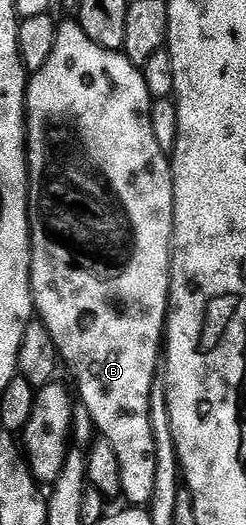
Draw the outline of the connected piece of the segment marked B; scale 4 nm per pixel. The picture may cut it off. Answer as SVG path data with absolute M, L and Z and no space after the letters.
M65 21L59 22L58 32L56 33L56 45L52 45L52 53L49 54L48 61L44 61L41 69L29 76L26 84L26 130L28 132L26 163L30 166L30 284L34 290L34 309L37 318L48 329L48 333L52 333L54 344L58 346L59 356L64 360L65 366L66 363L70 366L70 371L74 374L75 381L78 382L76 395L80 400L81 406L91 415L91 421L95 425L97 434L105 442L112 445L112 449L120 461L122 480L124 481L124 499L130 505L146 505L146 502L153 497L154 490L158 487L158 455L154 452L154 427L150 424L150 398L154 395L154 374L157 371L159 374L160 371L160 348L164 343L166 313L170 305L170 272L172 270L172 244L174 242L174 172L167 152L165 155L162 152L161 145L158 144L158 135L154 132L154 119L150 116L150 103L152 104L152 96L146 84L146 78L142 76L141 70L135 67L126 58L125 54L109 51L100 45L96 45L96 41L92 41L88 37L88 33L84 33L84 29L76 21L70 21L70 23L65 23Z

